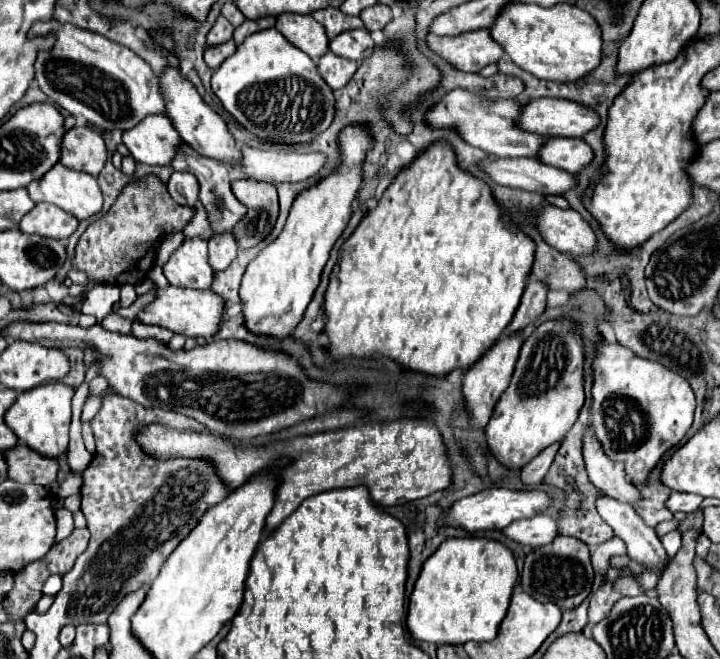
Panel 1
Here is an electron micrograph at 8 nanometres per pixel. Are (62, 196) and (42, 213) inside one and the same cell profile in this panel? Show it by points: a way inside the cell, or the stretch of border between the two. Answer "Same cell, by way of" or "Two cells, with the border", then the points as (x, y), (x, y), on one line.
Two cells, with the border (36, 203), (46, 202), (57, 205), (64, 209), (64, 211), (74, 215), (76, 219), (81, 220)

